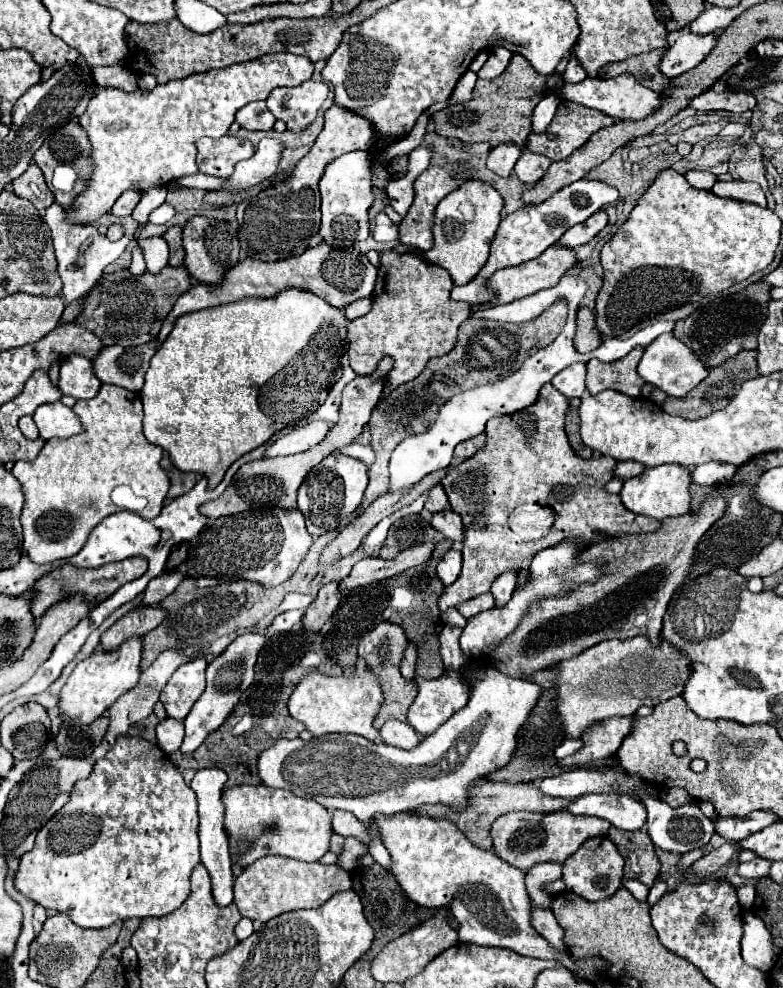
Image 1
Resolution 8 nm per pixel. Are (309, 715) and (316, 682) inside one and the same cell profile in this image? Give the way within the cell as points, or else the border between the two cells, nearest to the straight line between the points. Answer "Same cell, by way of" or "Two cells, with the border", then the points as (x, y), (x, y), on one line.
Same cell, by way of (305, 696)

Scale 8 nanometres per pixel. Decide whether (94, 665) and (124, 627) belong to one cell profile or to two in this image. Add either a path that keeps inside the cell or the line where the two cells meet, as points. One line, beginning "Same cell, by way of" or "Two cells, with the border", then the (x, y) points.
Two cells, with the border (99, 648), (102, 648), (106, 651), (116, 650), (117, 648), (119, 648), (119, 646), (122, 646), (122, 643), (126, 642), (129, 638), (142, 637)

